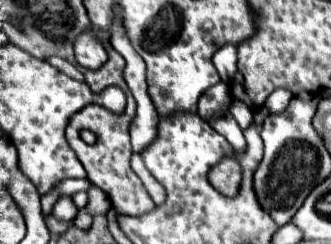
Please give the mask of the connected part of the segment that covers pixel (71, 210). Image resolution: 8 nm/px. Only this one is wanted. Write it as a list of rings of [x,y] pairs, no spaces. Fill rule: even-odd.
[[[59,198],[53,206],[53,212],[51,212],[53,218],[57,218],[59,222],[71,222],[75,220],[77,216],[77,206],[73,204],[71,198]]]

